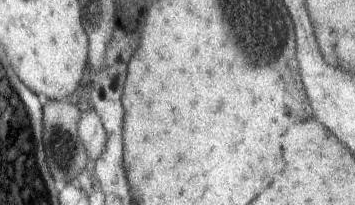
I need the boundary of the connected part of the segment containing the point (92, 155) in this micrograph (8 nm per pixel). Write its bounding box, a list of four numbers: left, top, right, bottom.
[78,99,107,164]

